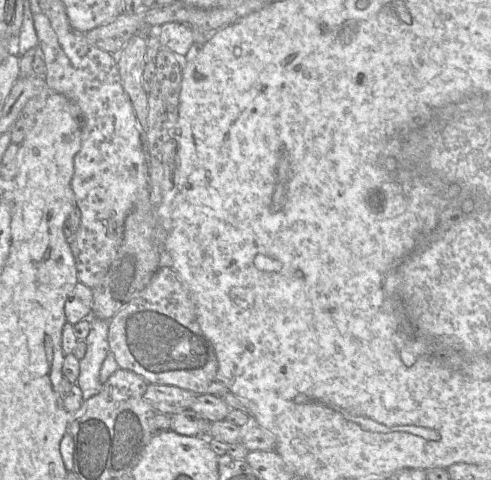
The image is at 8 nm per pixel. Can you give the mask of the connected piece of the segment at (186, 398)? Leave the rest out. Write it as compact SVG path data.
M148 383L145 400L159 413L173 415L190 409L197 395L173 385Z

